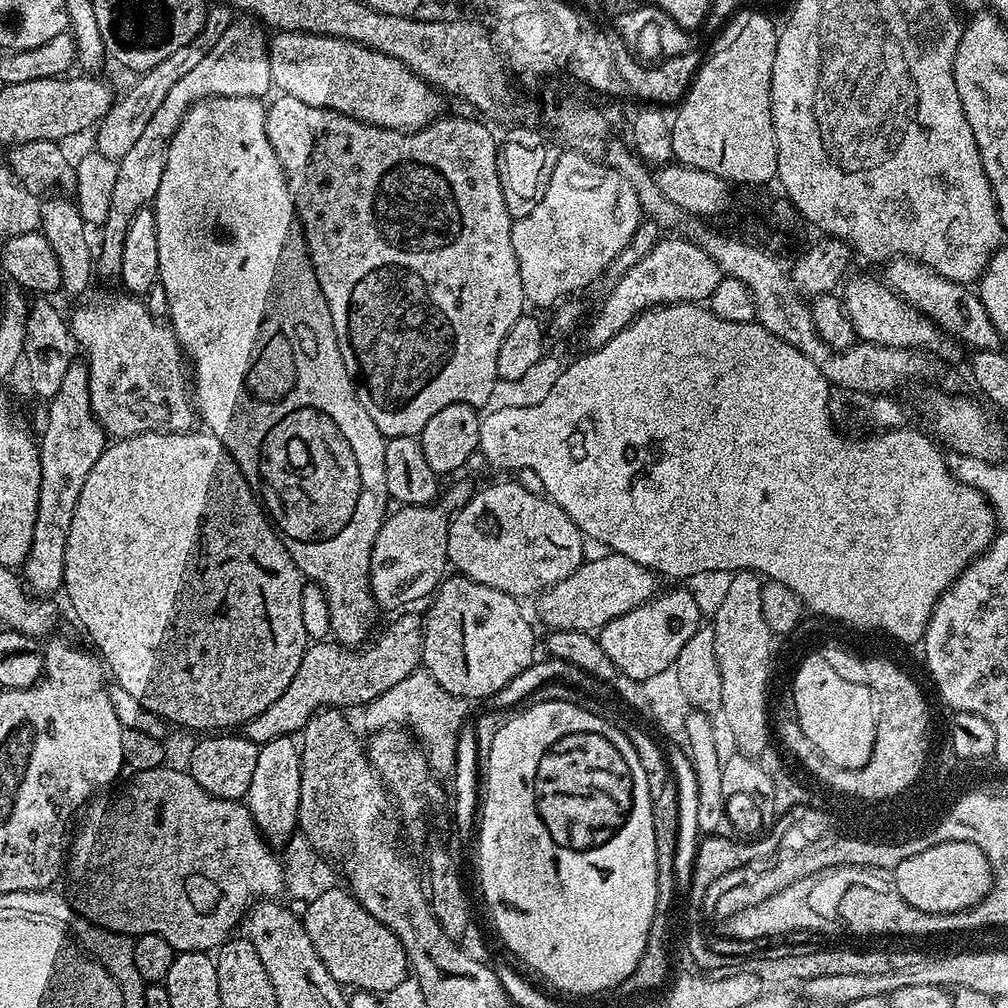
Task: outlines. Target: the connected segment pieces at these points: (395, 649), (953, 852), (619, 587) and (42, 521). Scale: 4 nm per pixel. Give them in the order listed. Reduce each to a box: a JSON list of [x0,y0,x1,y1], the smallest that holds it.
[[242,614,424,745],[894,841,994,913],[539,554,657,633],[22,363,106,598]]

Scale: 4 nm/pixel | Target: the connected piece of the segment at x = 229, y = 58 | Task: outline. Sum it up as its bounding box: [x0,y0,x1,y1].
[94,18,273,274]

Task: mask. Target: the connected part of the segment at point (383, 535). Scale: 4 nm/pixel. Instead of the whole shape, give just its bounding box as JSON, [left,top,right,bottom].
[372,504,450,610]

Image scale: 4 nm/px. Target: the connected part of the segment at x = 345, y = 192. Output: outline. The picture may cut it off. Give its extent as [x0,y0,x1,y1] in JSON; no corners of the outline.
[266,94,526,438]

